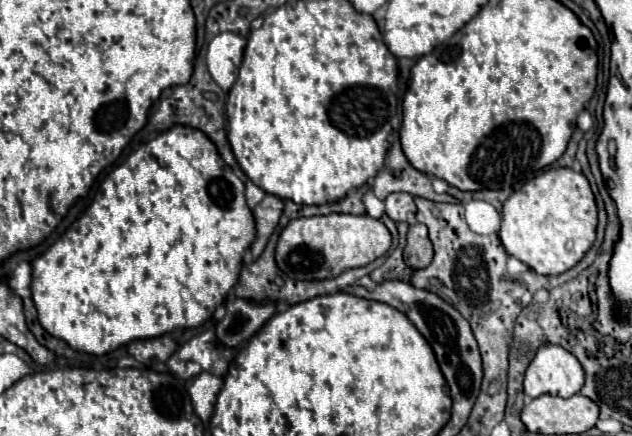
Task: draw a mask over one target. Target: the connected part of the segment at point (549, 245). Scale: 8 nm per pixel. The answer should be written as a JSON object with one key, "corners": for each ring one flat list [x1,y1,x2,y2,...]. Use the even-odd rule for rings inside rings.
{"corners":[[549,169,535,179,527,181,519,191,515,191,501,209,501,231,499,239,505,247,505,251,523,261,529,269,533,269,539,275,561,275,569,271,575,263,583,259,583,255,589,251,589,247,595,241,595,229,597,229,597,205,593,191,589,187,589,181,583,173,575,173,573,169]]}

